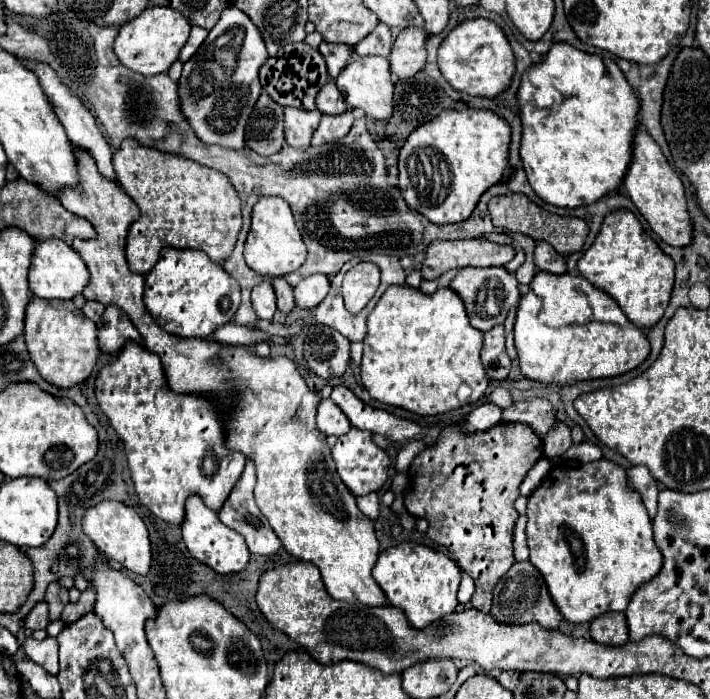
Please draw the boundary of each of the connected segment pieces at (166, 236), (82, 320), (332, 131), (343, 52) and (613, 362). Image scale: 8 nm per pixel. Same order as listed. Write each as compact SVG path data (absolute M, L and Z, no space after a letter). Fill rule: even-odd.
M134 140L122 142L112 164L118 184L140 208L140 218L130 226L126 236L126 260L132 272L148 274L160 258L160 250L166 246L202 250L214 262L230 256L242 226L242 216L240 198L226 176L170 152L142 148Z
M32 296L26 306L24 340L30 360L34 360L40 376L58 388L70 388L84 382L100 354L96 342L96 324L86 318L72 300L38 300L38 296Z
M346 110L344 114L338 116L322 116L320 126L316 128L314 136L312 136L312 146L322 146L334 140L342 140L342 136L346 136L350 132L354 124L354 116L350 110Z
M322 42L320 44L320 54L324 56L326 60L326 66L328 66L328 74L332 78L336 78L342 68L348 64L348 58L350 58L350 46L346 44L330 44L330 42Z
M542 270L536 272L536 276L532 278L530 292L520 298L514 322L514 344L518 350L522 374L530 380L554 386L624 374L642 364L650 352L650 342L646 334L638 326L630 324L614 298L594 288L582 276L550 276Z

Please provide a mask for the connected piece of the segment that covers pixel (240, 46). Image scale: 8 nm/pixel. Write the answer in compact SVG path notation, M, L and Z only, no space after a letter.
M228 6L198 52L184 64L178 80L180 110L204 144L216 144L228 150L242 150L246 146L244 128L262 92L258 70L266 58L266 46L258 28L242 10Z

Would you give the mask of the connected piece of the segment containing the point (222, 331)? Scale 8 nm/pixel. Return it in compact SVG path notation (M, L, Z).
M234 322L230 324L222 324L222 328L216 328L214 334L210 334L210 342L222 344L222 346L246 346L252 344L256 340L268 340L270 336L266 336L266 332L260 332L258 328L246 328L246 326L238 326Z

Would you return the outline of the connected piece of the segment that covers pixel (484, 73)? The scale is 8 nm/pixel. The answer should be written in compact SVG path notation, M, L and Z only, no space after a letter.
M486 18L464 20L448 32L444 42L438 48L438 66L446 82L470 96L494 98L508 88L514 74L514 54L502 32L502 28Z

